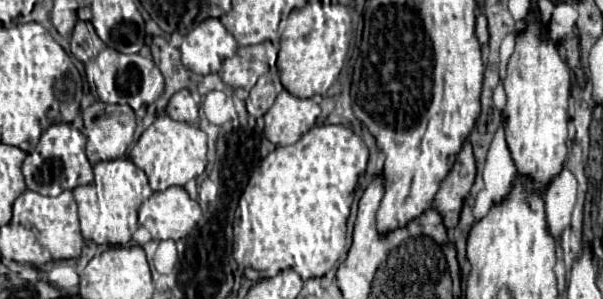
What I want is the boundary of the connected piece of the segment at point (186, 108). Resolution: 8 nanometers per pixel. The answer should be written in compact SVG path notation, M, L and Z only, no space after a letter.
M187 89L177 91L167 105L167 115L175 121L185 121L185 123L197 123L197 111L199 105L193 101L191 93Z

